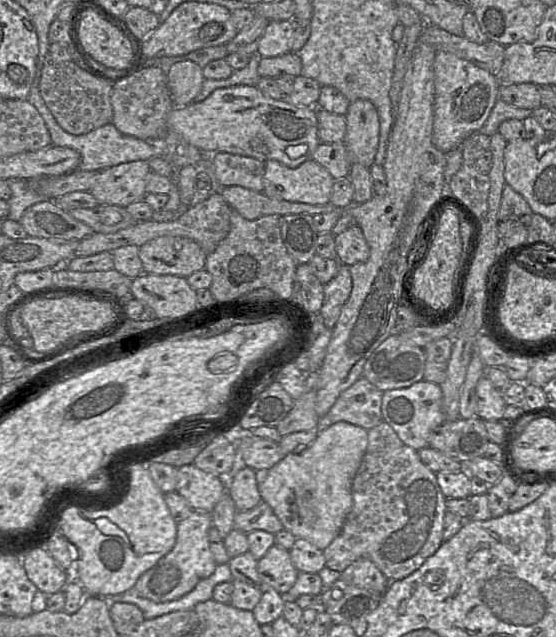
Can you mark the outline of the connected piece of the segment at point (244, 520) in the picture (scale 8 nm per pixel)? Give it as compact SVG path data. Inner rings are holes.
M265 501L250 510L237 510L234 516L234 527L244 533L253 530L265 530L276 534L284 529L271 506Z

